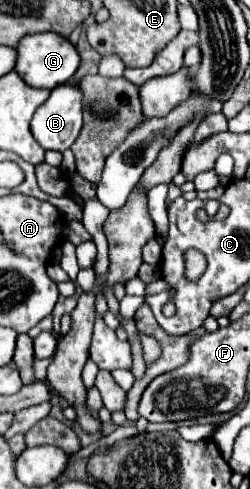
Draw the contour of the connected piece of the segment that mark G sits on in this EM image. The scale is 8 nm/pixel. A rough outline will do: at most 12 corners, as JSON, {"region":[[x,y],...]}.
{"region":[[56,33],[16,45],[16,73],[54,89],[78,69],[76,47]]}

